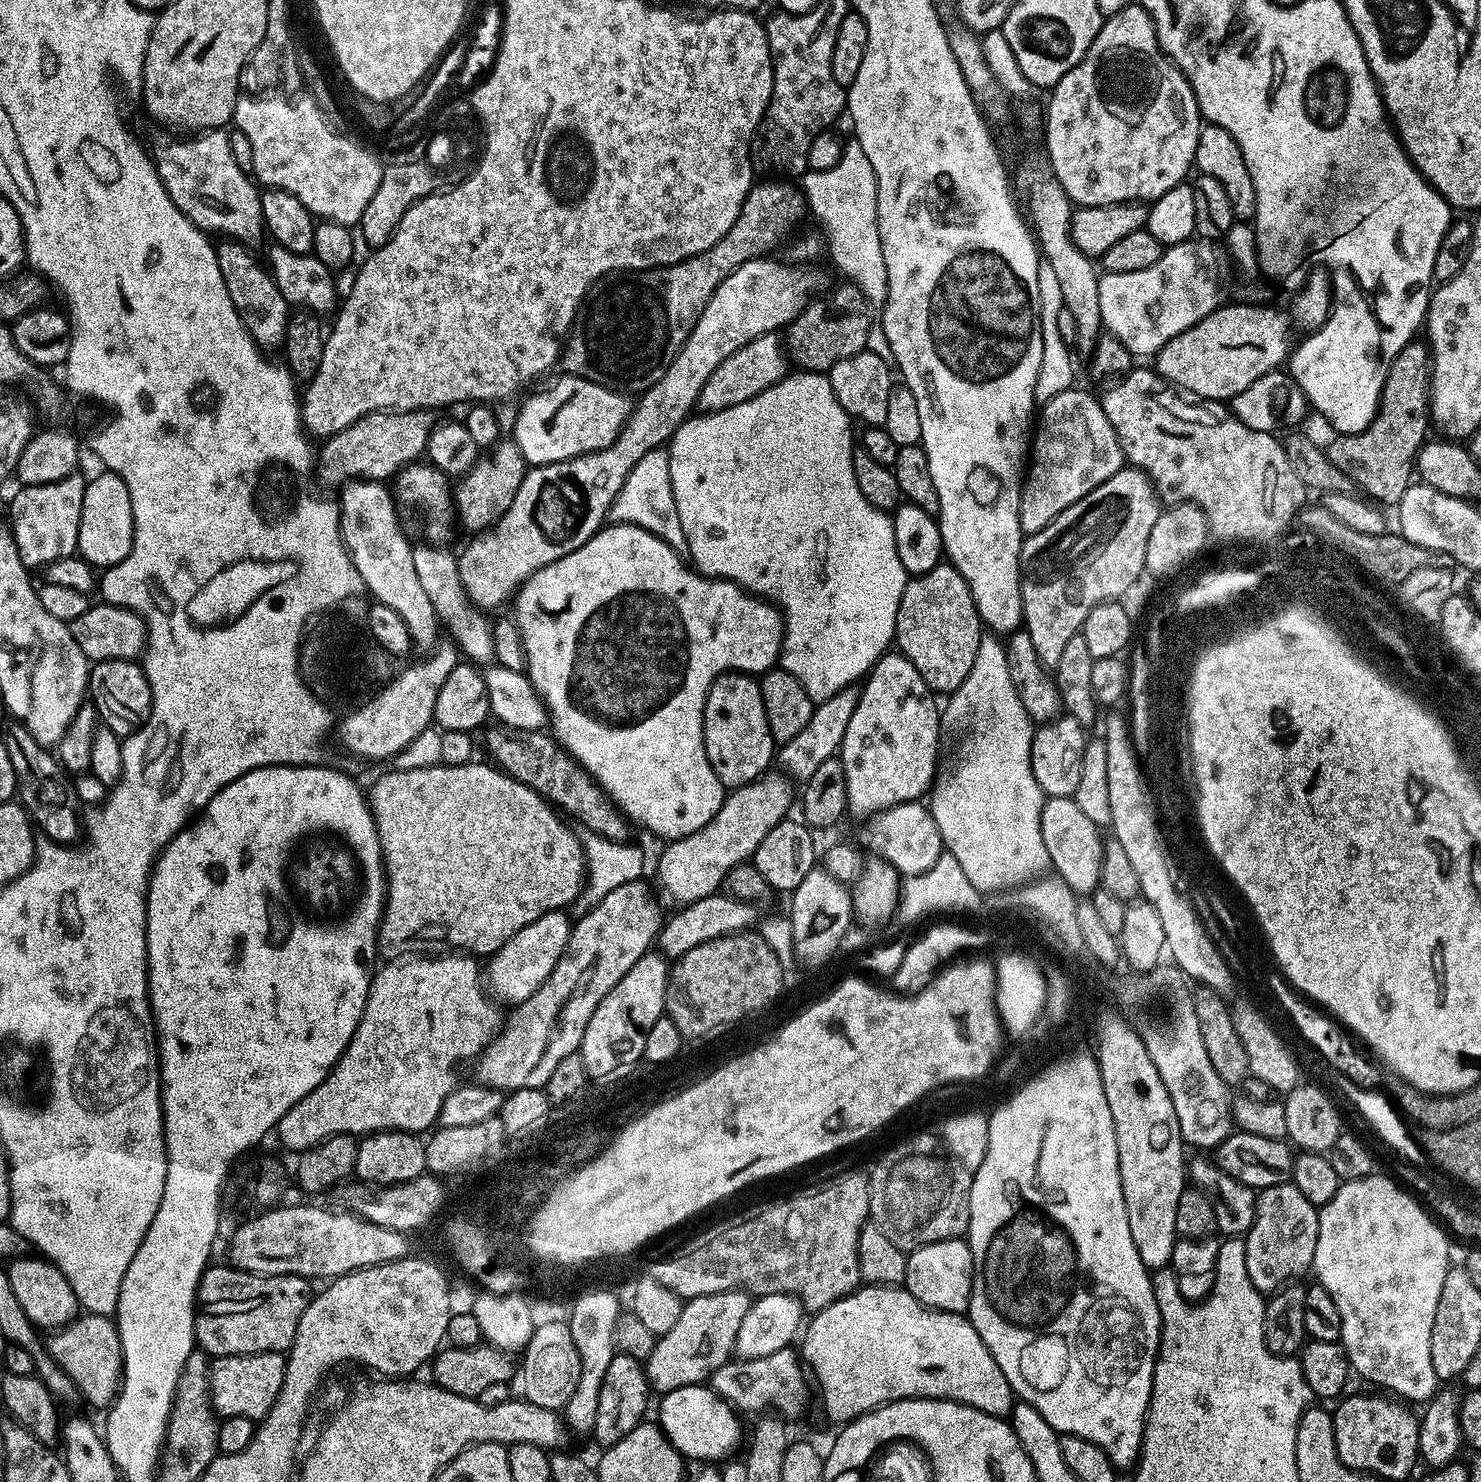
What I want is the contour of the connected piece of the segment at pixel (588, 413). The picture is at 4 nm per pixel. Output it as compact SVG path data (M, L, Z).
M571 374L565 375L565 380L557 382L553 388L532 396L520 408L516 416L516 437L514 443L520 450L521 456L529 465L567 463L580 456L593 456L606 451L626 428L630 415L629 397L614 392L611 388L603 388L586 378Z

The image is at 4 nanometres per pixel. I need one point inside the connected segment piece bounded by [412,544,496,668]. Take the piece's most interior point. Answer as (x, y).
(438, 571)

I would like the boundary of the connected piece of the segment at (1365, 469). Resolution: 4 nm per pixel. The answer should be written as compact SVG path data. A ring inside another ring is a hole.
M1410 343L1390 366L1376 421L1360 436L1340 436L1332 445L1327 445L1330 462L1334 462L1334 466L1338 466L1338 470L1351 478L1353 485L1361 488L1365 492L1363 495L1377 505L1399 506L1414 483L1420 449L1429 439L1431 395L1431 351L1427 343Z

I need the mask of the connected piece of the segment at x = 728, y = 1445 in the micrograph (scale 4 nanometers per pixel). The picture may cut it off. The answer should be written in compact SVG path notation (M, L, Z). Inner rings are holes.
M695 1384L682 1390L674 1390L663 1397L664 1405L660 1408L660 1419L658 1424L663 1429L668 1441L680 1452L680 1455L692 1460L708 1460L704 1462L716 1462L712 1460L724 1460L736 1452L744 1432L740 1429L741 1417L737 1409L733 1408L728 1401L721 1398L711 1387Z

